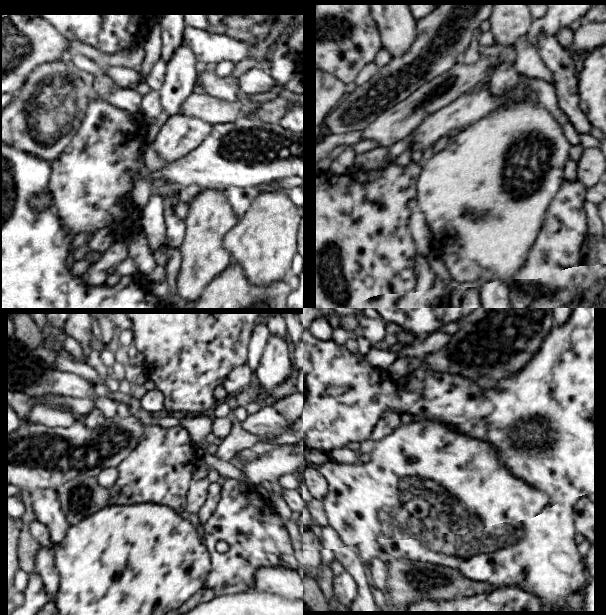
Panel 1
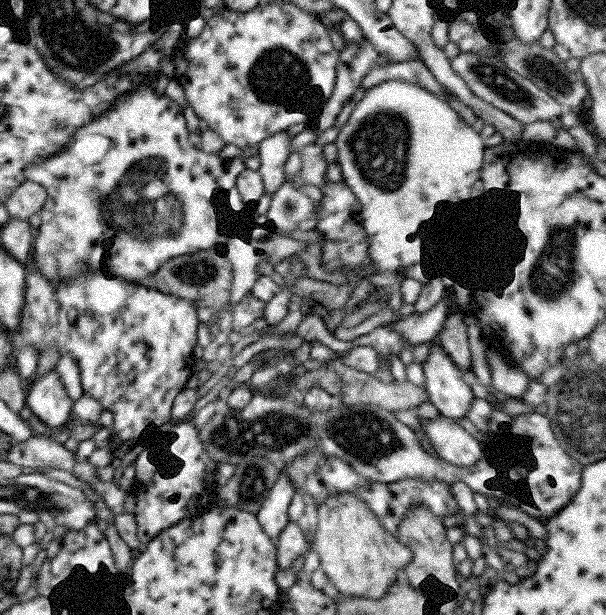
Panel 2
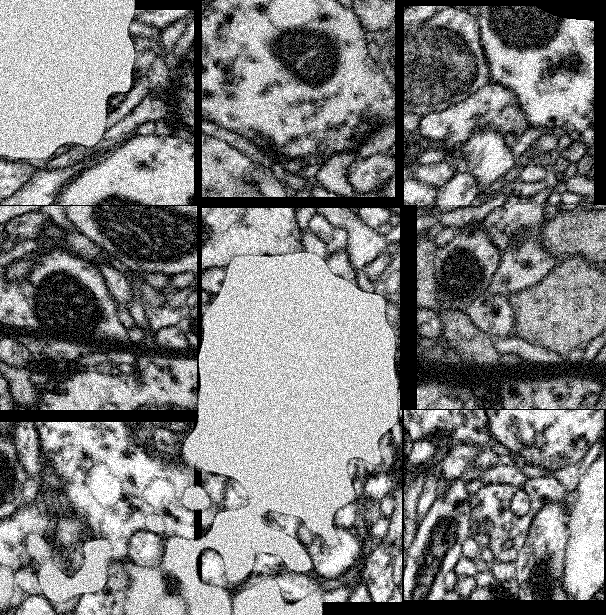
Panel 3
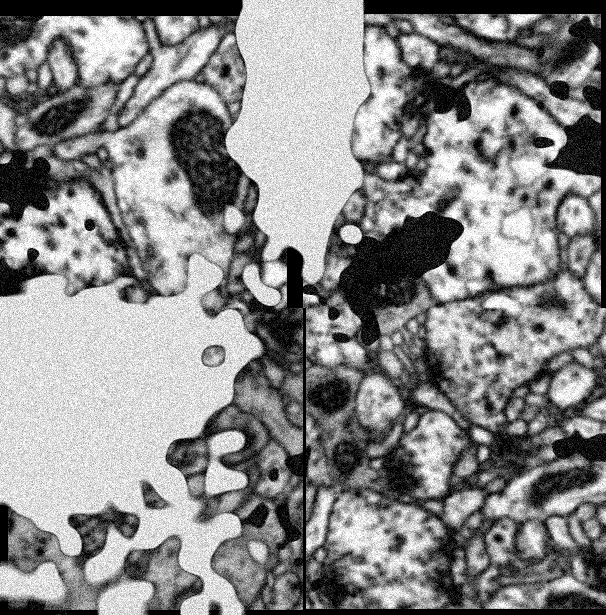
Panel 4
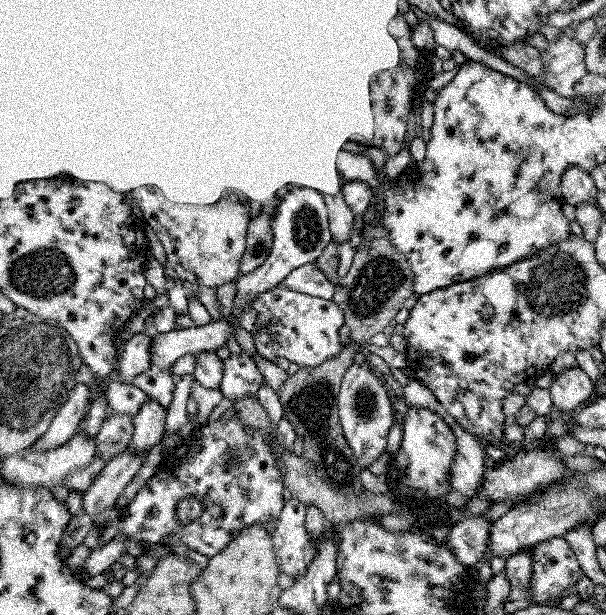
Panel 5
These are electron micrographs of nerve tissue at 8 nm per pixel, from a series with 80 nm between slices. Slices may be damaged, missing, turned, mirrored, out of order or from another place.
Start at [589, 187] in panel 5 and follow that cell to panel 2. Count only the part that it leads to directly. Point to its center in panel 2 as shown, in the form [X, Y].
[27, 199]

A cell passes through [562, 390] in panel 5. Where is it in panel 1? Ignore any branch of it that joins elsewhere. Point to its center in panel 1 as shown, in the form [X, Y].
[275, 364]

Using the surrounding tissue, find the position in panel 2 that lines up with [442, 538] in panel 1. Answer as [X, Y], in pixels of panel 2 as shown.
[164, 230]

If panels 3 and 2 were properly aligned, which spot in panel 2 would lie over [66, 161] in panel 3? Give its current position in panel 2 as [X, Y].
[441, 69]

